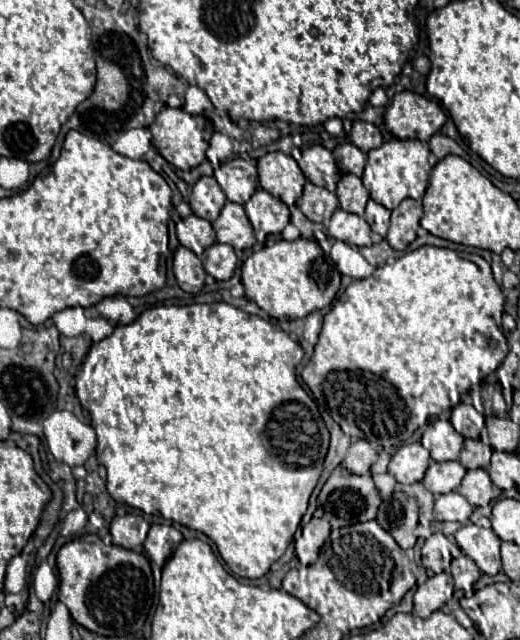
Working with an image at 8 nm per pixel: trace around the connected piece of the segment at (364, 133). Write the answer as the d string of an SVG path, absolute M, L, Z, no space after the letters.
M355 121L349 139L359 149L363 149L363 153L369 153L371 149L377 149L383 143L383 137L381 137L379 129L373 123L367 123L367 121Z

